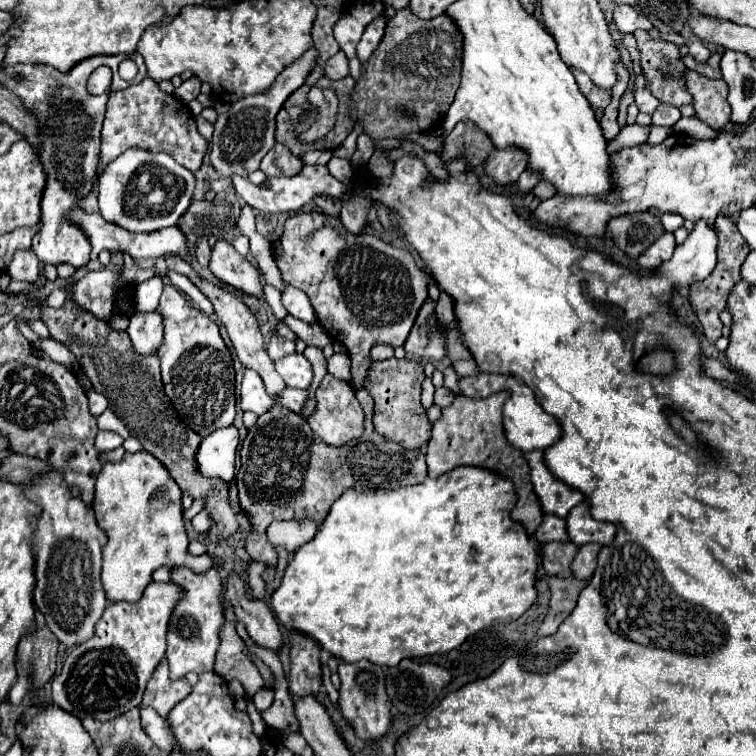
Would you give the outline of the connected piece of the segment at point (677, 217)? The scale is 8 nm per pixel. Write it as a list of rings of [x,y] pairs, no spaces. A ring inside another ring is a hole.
[[[665,212],[665,214],[661,214],[661,220],[663,220],[663,226],[665,226],[667,232],[673,232],[673,230],[681,228],[683,222],[685,222],[685,218],[677,212]]]

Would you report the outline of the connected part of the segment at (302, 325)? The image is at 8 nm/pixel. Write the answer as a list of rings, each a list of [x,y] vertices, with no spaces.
[[[287,314],[287,316],[283,318],[283,322],[285,322],[301,340],[305,340],[305,344],[315,344],[315,346],[323,348],[327,342],[331,342],[331,338],[327,338],[325,330],[323,330],[317,322],[315,322],[315,324],[307,324],[307,322],[303,322],[303,320],[297,320],[297,318],[291,316],[291,314]]]

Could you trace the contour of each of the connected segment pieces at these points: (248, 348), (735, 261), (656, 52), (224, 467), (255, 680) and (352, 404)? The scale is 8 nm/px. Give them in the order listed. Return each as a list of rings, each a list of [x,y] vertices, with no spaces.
[[[167,256],[165,260],[167,260],[169,270],[175,270],[175,272],[179,272],[179,274],[189,276],[191,282],[193,282],[195,286],[199,286],[199,290],[201,290],[201,292],[213,302],[213,306],[215,306],[215,314],[217,314],[219,320],[225,324],[227,334],[229,334],[229,338],[231,338],[231,342],[233,342],[233,348],[235,348],[239,360],[243,362],[243,366],[253,368],[253,370],[263,378],[267,392],[269,392],[271,396],[277,398],[277,394],[283,392],[283,390],[287,388],[287,384],[281,380],[281,376],[277,376],[277,370],[273,368],[273,360],[271,360],[269,354],[265,352],[265,340],[263,340],[261,328],[259,328],[255,316],[251,314],[251,310],[249,310],[249,308],[239,300],[239,296],[235,296],[233,292],[229,292],[229,290],[225,290],[225,288],[221,288],[221,286],[217,286],[217,284],[211,284],[211,282],[207,282],[207,280],[201,280],[201,278],[193,272],[191,264],[185,262],[183,258],[179,258],[179,256],[173,256],[173,258]]]
[[[717,216],[715,220],[715,228],[717,228],[717,234],[719,234],[719,248],[717,248],[717,254],[719,254],[719,262],[713,270],[711,276],[707,276],[705,280],[701,282],[693,282],[691,284],[691,292],[689,292],[689,300],[691,300],[691,306],[703,326],[703,334],[707,336],[709,344],[715,346],[715,342],[721,338],[721,320],[719,320],[719,312],[723,312],[727,308],[727,298],[733,290],[733,286],[741,280],[741,264],[745,262],[747,254],[751,252],[749,244],[745,244],[743,236],[737,232],[737,224],[727,218],[727,216]]]
[[[633,32],[641,50],[641,66],[651,84],[651,92],[665,104],[689,104],[693,96],[685,88],[685,66],[677,46],[651,40],[647,32]]]
[[[227,426],[211,432],[203,438],[201,448],[197,452],[199,470],[205,476],[219,476],[227,482],[235,478],[235,454],[239,446],[239,430],[237,426]]]
[[[227,620],[227,624],[223,624],[221,648],[215,660],[215,672],[225,680],[237,678],[243,684],[245,692],[249,692],[249,696],[253,696],[265,684],[263,676],[249,660],[247,644],[235,632],[235,622]]]
[[[327,374],[317,388],[317,408],[307,422],[315,434],[319,434],[327,444],[343,446],[363,434],[363,416],[365,414],[359,400],[355,398],[355,390],[351,388],[351,384],[335,378],[333,374]]]

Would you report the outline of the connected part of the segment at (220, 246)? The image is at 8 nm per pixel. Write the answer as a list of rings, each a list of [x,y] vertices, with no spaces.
[[[217,240],[213,252],[209,270],[225,284],[233,286],[235,290],[261,298],[263,286],[261,286],[261,272],[259,268],[247,260],[245,256],[237,254],[237,250],[227,240]]]

